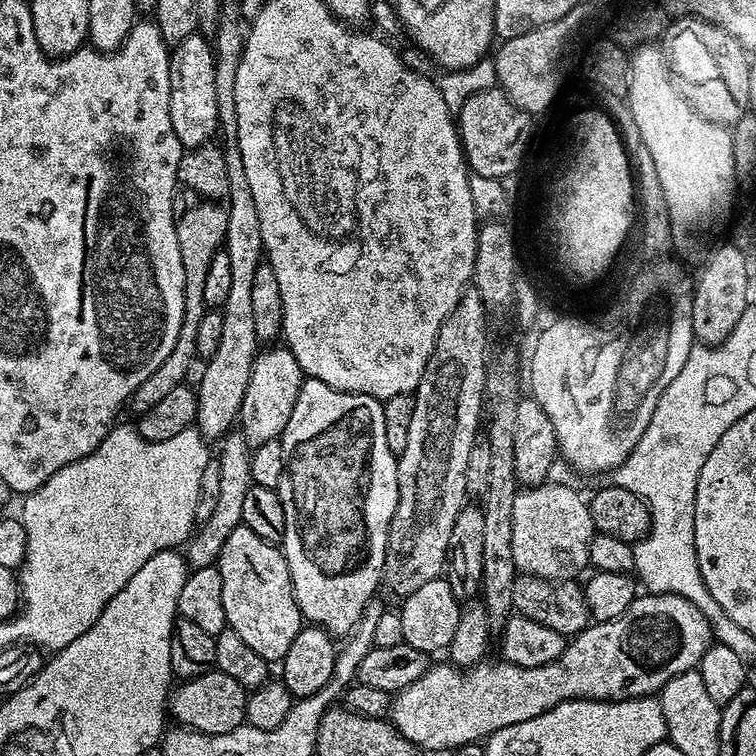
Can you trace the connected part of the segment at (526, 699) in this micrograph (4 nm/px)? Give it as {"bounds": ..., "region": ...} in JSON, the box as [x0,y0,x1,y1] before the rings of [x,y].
{"bounds":[390,594,713,753],"region":[[[640,594],[618,618],[589,623],[588,627],[577,632],[574,638],[565,643],[562,655],[546,666],[519,668],[507,662],[481,662],[465,671],[463,667],[448,662],[433,663],[422,674],[422,678],[418,678],[418,682],[395,693],[390,704],[390,723],[402,738],[416,744],[425,753],[444,752],[447,748],[455,750],[463,744],[483,741],[506,726],[530,722],[530,718],[538,718],[538,714],[546,714],[546,710],[554,710],[554,706],[567,700],[637,700],[643,696],[655,697],[666,686],[666,682],[670,682],[670,678],[693,671],[713,642],[712,627],[694,602],[686,602],[686,598],[670,594]]]}

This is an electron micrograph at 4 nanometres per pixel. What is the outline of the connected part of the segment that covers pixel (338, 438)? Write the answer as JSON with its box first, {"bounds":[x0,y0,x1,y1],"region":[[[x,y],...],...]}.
{"bounds":[279,379,398,638],"region":[[[305,379],[302,390],[298,394],[298,402],[294,402],[294,410],[290,414],[290,422],[286,422],[284,435],[280,437],[284,451],[284,473],[279,486],[282,510],[286,510],[286,534],[282,551],[292,579],[294,598],[300,607],[300,615],[309,625],[323,628],[325,632],[336,638],[343,638],[354,630],[358,618],[362,618],[362,610],[366,610],[368,601],[377,595],[376,587],[381,587],[384,574],[384,559],[388,545],[390,522],[394,518],[394,510],[398,506],[398,474],[396,462],[398,457],[386,446],[386,422],[384,421],[384,406],[366,394],[354,394],[334,390],[334,386],[326,386],[326,382]]]}

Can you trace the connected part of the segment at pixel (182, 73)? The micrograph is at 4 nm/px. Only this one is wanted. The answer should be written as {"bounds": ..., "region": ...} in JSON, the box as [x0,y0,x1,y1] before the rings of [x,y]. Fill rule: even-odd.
{"bounds":[170,34,219,149],"region":[[[199,34],[178,42],[171,49],[170,62],[170,126],[178,134],[181,149],[201,148],[213,139],[219,129],[215,60],[209,37]]]}

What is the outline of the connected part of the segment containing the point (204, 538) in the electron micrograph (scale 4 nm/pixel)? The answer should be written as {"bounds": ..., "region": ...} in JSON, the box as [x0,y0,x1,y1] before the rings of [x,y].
{"bounds":[186,430,253,568],"region":[[[239,430],[230,431],[219,441],[218,447],[220,447],[218,459],[221,464],[218,504],[214,514],[206,518],[187,541],[186,559],[192,568],[211,568],[219,561],[222,542],[226,542],[226,538],[230,538],[230,533],[242,523],[242,501],[246,499],[246,490],[250,490],[253,485],[250,474],[253,449],[246,442],[244,433]]]}

